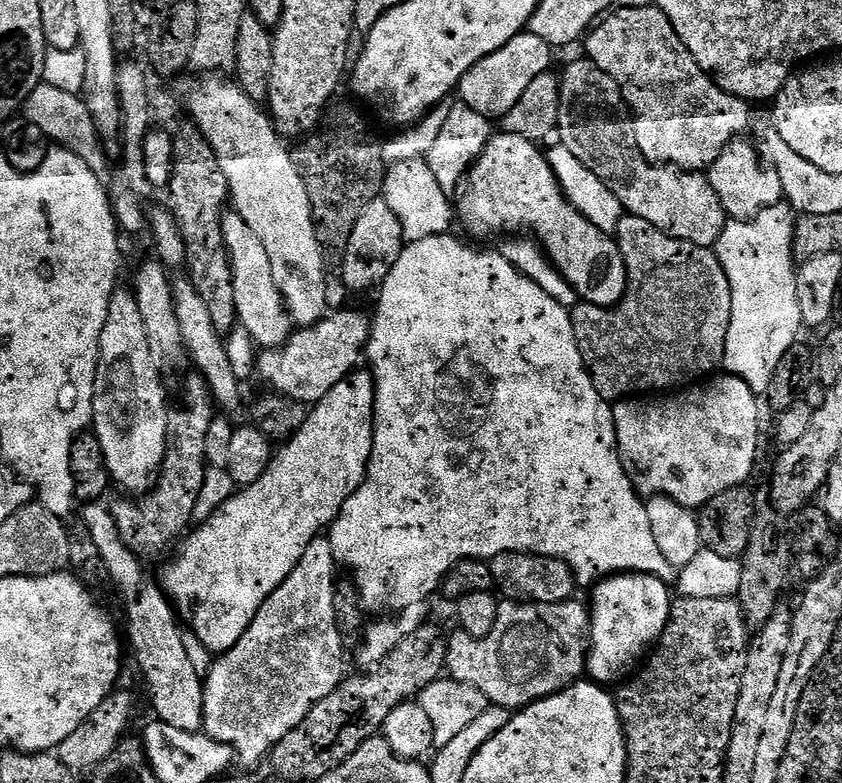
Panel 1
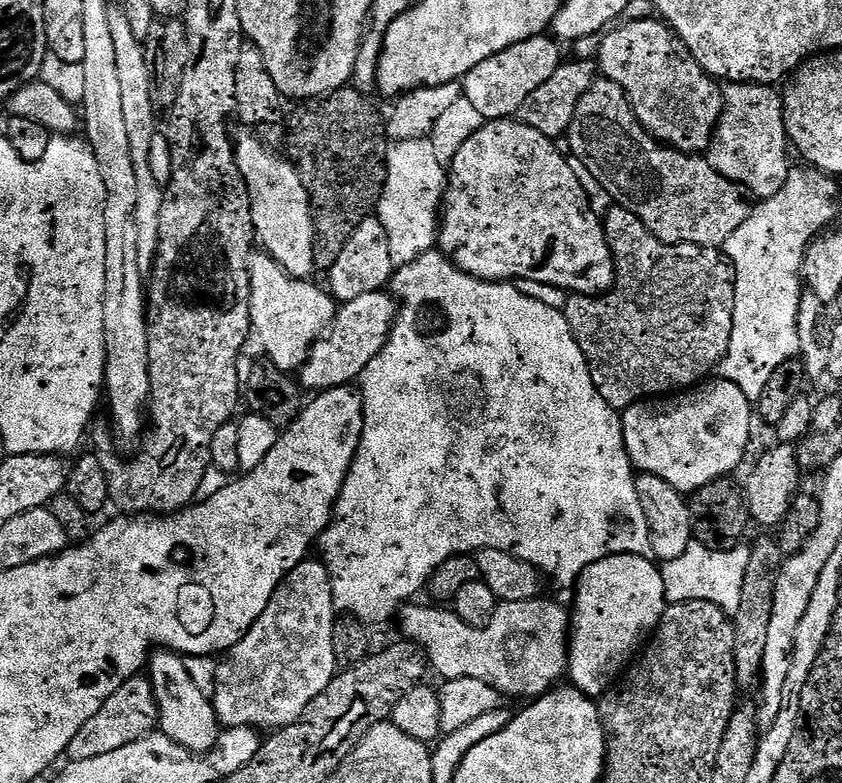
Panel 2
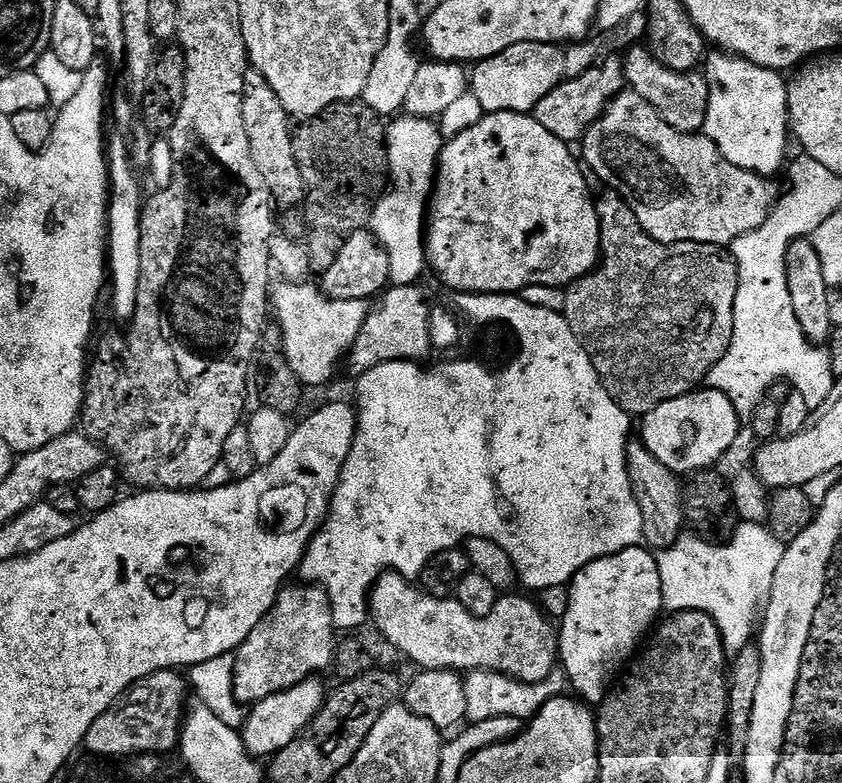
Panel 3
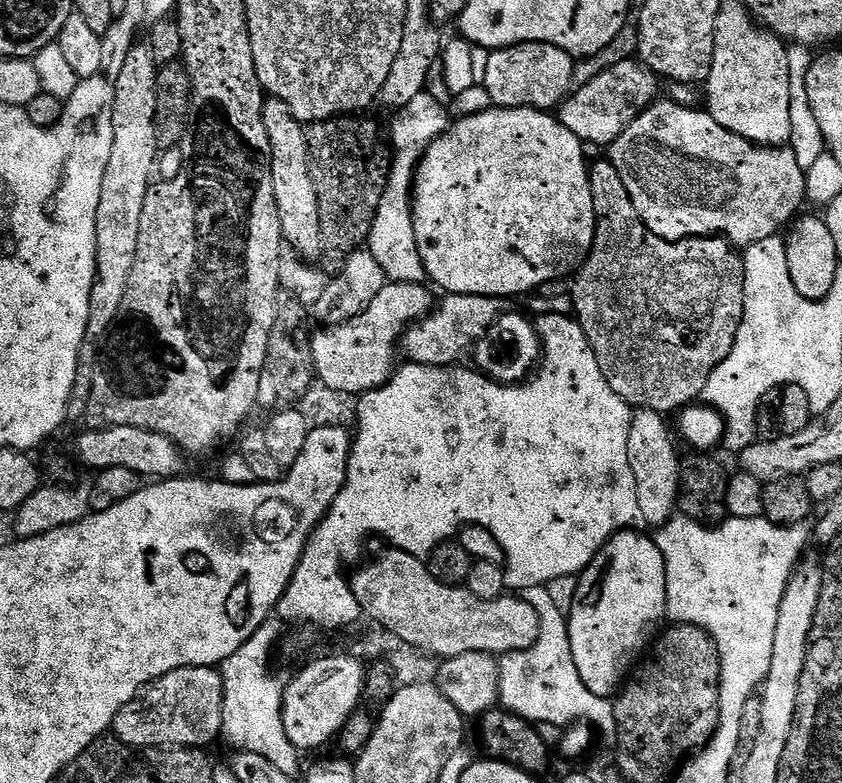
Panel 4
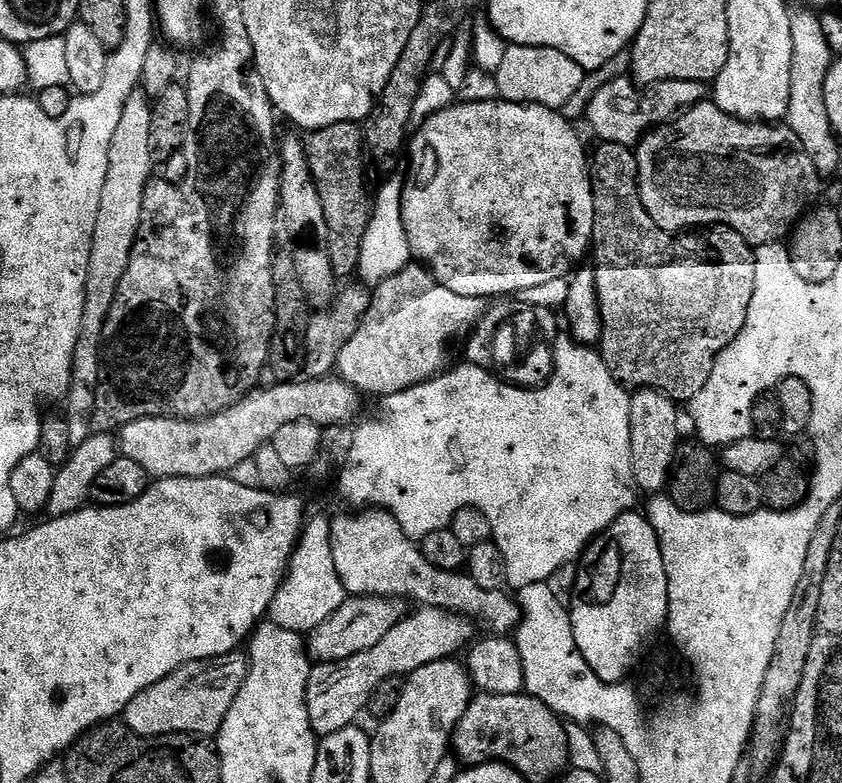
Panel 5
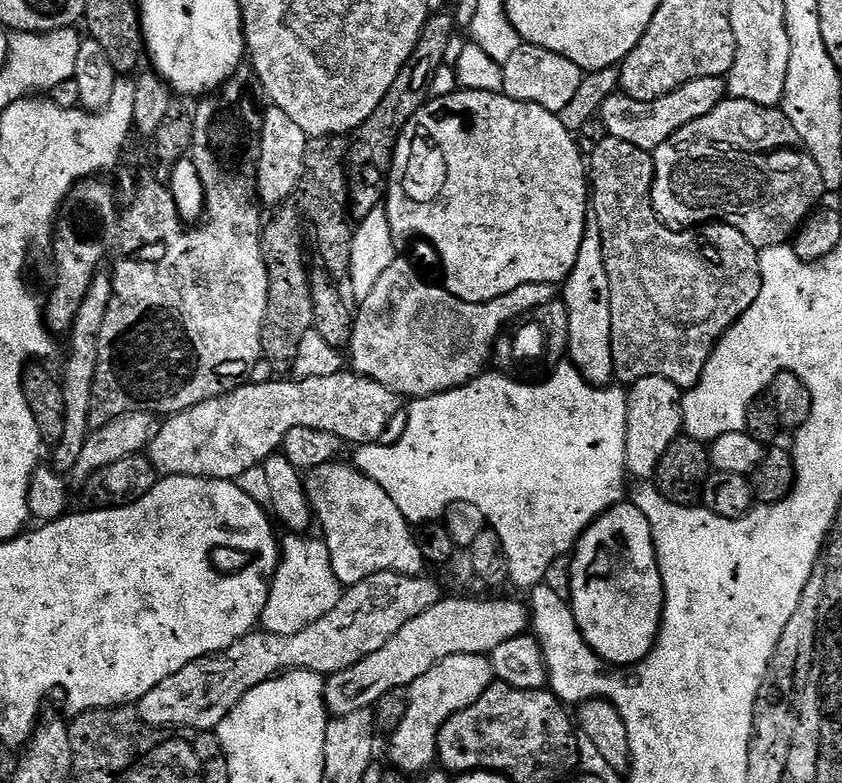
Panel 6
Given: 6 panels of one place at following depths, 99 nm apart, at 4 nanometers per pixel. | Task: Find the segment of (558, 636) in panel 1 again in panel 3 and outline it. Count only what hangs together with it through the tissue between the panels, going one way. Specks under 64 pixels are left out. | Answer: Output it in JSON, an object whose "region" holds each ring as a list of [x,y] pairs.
{"region":[[[391,570],[382,573],[376,580],[375,586],[373,586],[370,593],[370,612],[374,617],[374,624],[384,631],[384,636],[397,648],[400,652],[405,652],[414,663],[420,664],[421,669],[427,670],[429,668],[450,668],[453,670],[495,670],[497,672],[507,672],[509,676],[515,676],[517,678],[523,678],[529,682],[535,682],[537,680],[545,680],[546,677],[553,675],[558,668],[558,632],[552,624],[548,621],[548,616],[535,604],[532,600],[527,600],[524,596],[508,596],[512,594],[504,594],[499,597],[496,604],[495,611],[489,614],[488,617],[476,617],[472,616],[470,610],[466,605],[460,603],[456,598],[449,598],[447,596],[436,596],[434,593],[425,590],[419,583],[413,582],[407,576],[401,576],[398,572]]]}

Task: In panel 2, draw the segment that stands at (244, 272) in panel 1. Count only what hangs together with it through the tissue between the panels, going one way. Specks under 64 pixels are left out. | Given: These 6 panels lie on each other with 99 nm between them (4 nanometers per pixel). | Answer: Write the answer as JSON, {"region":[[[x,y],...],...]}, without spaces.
{"region":[[[256,254],[252,257],[250,270],[250,312],[252,314],[252,327],[255,335],[260,335],[260,340],[264,343],[267,359],[274,362],[283,372],[295,373],[308,360],[312,347],[316,341],[324,335],[332,326],[332,321],[336,318],[338,304],[335,299],[323,287],[319,288],[308,278],[297,278],[291,276],[287,270],[277,262],[273,256],[267,254]]]}

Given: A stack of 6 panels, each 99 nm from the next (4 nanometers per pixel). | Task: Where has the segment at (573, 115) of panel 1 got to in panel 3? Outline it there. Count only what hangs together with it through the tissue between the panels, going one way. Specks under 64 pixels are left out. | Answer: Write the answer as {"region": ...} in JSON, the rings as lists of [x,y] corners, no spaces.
{"region":[[[631,90],[620,92],[612,99],[607,110],[584,133],[583,144],[583,163],[589,169],[592,167],[602,179],[613,176],[621,184],[617,185],[630,197],[638,222],[642,222],[647,232],[663,244],[698,242],[730,246],[742,238],[742,234],[758,230],[782,199],[782,188],[775,184],[775,179],[759,176],[757,172],[730,162],[707,134],[675,128],[649,100]]]}

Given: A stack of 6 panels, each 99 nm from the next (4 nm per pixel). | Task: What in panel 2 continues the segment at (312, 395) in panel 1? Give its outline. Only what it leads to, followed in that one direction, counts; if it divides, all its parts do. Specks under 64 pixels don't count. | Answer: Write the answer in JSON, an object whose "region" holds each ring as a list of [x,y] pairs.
{"region":[[[387,291],[362,294],[362,298],[347,301],[337,311],[331,328],[316,341],[306,363],[298,370],[298,380],[305,389],[313,393],[328,392],[331,388],[342,388],[359,381],[360,375],[374,362],[384,348],[388,335],[396,324],[398,304]]]}

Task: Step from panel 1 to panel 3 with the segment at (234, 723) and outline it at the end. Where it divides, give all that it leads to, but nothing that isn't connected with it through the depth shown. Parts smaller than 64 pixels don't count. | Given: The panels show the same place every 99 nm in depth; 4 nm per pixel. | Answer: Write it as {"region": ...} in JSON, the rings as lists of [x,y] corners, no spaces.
{"region":[[[299,582],[291,588],[291,586],[285,586],[280,589],[280,593],[276,596],[276,605],[270,609],[269,612],[262,618],[262,622],[258,622],[258,626],[254,626],[254,630],[249,636],[244,639],[243,644],[240,645],[238,653],[236,656],[236,698],[237,700],[243,702],[245,705],[252,706],[255,705],[258,700],[265,700],[270,698],[274,694],[278,694],[282,690],[287,688],[293,688],[298,686],[304,680],[310,680],[319,677],[320,672],[324,672],[329,667],[330,669],[334,664],[334,657],[338,651],[338,639],[336,640],[336,635],[338,635],[338,629],[336,623],[334,622],[334,614],[332,613],[332,603],[328,597],[328,592],[326,589],[319,587],[311,582]]]}

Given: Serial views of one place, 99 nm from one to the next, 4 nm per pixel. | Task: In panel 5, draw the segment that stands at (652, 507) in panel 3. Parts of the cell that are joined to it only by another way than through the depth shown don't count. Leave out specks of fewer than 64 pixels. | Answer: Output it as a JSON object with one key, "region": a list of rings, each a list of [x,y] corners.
{"region":[[[653,388],[637,391],[630,406],[630,450],[632,451],[632,473],[636,487],[641,493],[660,494],[668,487],[674,471],[676,450],[681,443],[680,416],[676,413],[677,401]]]}

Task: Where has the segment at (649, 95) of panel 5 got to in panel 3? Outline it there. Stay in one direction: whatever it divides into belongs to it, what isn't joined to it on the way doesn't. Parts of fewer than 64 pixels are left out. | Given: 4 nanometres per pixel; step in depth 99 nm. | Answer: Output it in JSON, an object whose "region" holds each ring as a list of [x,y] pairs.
{"region":[[[614,55],[578,77],[564,79],[554,90],[550,90],[550,94],[546,94],[546,98],[542,98],[542,102],[538,102],[534,115],[542,126],[546,126],[546,130],[558,138],[569,142],[579,141],[588,127],[607,110],[612,99],[625,88],[625,61],[619,55]]]}

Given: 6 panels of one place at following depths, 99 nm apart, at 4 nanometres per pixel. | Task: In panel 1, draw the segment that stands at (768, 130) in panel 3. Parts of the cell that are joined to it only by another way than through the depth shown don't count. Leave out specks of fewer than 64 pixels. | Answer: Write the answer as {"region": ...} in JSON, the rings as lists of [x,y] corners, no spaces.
{"region":[[[737,138],[727,144],[722,154],[707,169],[706,175],[718,202],[722,202],[725,214],[732,220],[753,220],[758,213],[784,200],[782,182],[771,166],[766,166],[757,145],[747,144],[747,139]]]}

